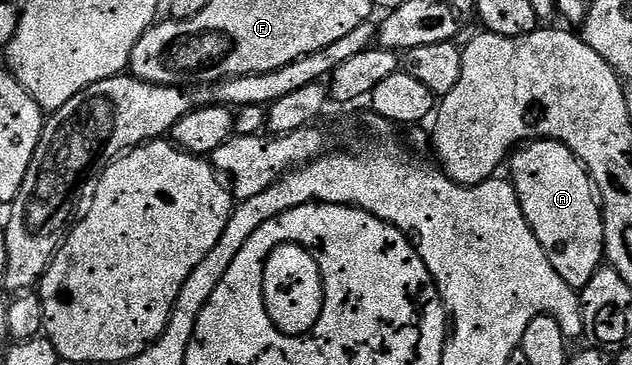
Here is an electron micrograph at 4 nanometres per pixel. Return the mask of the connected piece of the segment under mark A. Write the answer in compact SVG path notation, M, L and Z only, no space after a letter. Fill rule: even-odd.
M541 139L528 142L520 146L510 156L509 168L511 167L510 178L515 185L515 192L521 205L521 213L529 221L537 241L541 241L541 249L545 249L545 257L561 278L565 285L576 289L582 289L593 281L593 277L604 266L605 256L603 254L603 213L597 192L592 184L587 168L579 162L579 158L573 154L564 143L554 139Z

